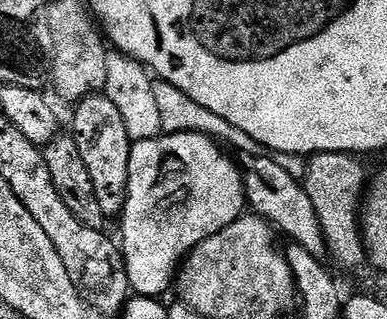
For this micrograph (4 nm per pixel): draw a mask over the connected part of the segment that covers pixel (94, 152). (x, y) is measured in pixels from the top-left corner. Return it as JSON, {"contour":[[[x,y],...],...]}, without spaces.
{"contour":[[[103,94],[87,96],[75,105],[70,134],[82,153],[82,162],[86,162],[86,171],[90,173],[90,182],[94,182],[94,194],[105,218],[121,215],[128,201],[128,183],[130,182],[130,154],[134,141],[126,134],[126,121],[122,113],[114,107],[114,102]]]}

